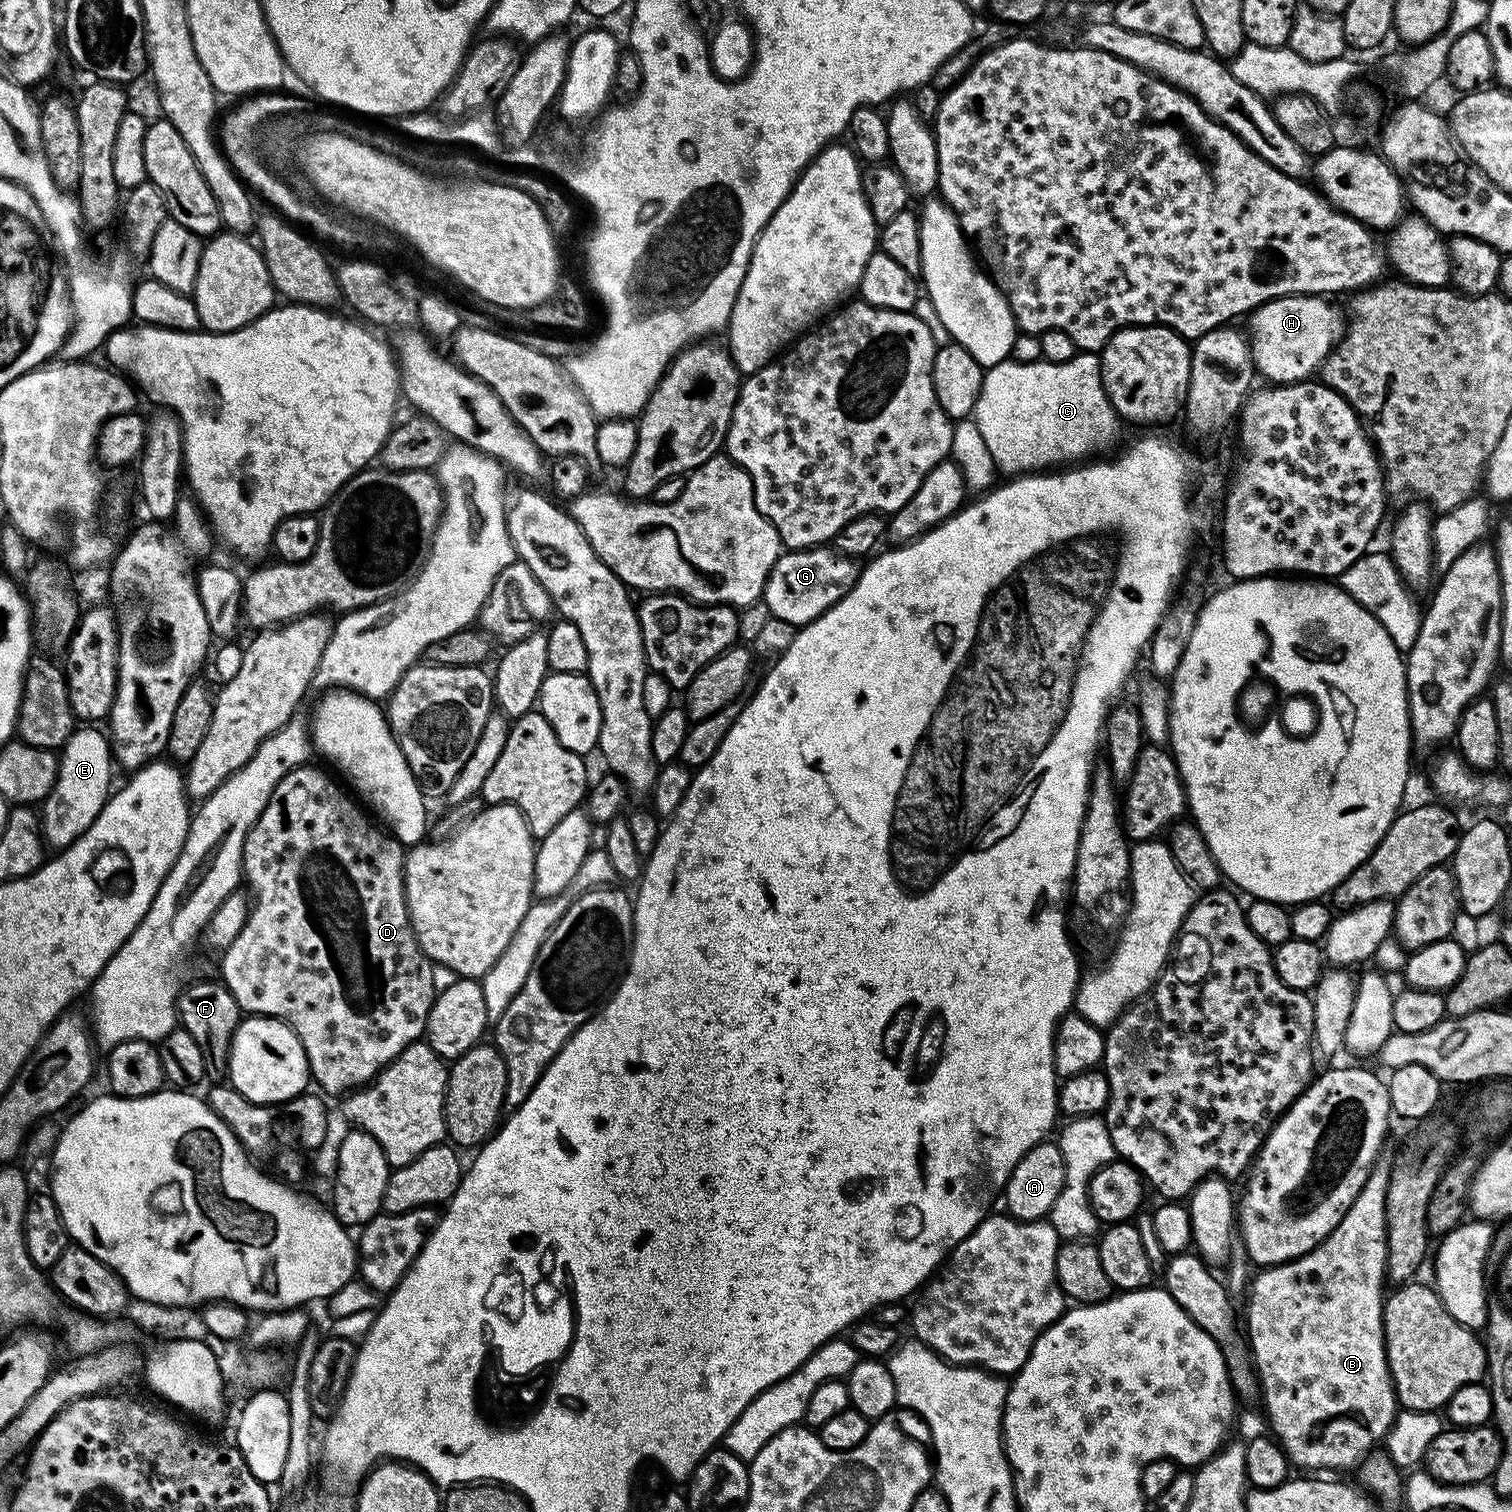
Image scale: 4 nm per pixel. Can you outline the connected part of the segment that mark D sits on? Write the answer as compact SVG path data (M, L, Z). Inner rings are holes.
M301 766L290 770L274 786L268 804L254 822L244 843L244 871L242 873L250 889L250 911L242 926L241 933L234 938L219 957L219 979L234 994L241 1013L248 1016L269 1016L272 1020L281 1020L292 1029L292 1033L302 1042L302 1050L308 1059L308 1070L315 1087L329 1097L339 1097L357 1088L363 1088L375 1080L376 1075L402 1050L417 1043L425 1035L428 1027L428 1015L438 995L438 983L432 977L434 965L424 951L420 949L418 938L412 929L408 903L404 893L404 857L405 845L383 827L375 828L368 821L369 813L363 807L356 808L357 801L347 796L320 768Z

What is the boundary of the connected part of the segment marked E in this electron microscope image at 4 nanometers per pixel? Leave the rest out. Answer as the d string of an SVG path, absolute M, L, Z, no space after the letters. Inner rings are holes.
M77 727L59 753L56 785L42 802L42 836L49 849L63 850L71 846L84 835L108 803L113 787L114 752L109 737L103 731L95 732L92 728L95 727Z

